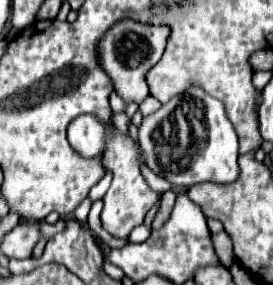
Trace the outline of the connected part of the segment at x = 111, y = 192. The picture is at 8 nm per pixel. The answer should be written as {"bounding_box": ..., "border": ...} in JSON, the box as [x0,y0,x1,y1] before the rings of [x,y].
{"bounding_box":[67,114,159,238],"border":[[[93,114],[77,116],[77,118],[69,124],[67,136],[69,136],[71,148],[73,148],[77,154],[81,154],[83,158],[101,158],[103,168],[105,168],[107,172],[113,172],[113,182],[111,182],[107,194],[103,196],[105,206],[103,206],[101,212],[101,221],[103,228],[107,230],[111,236],[115,236],[115,238],[127,238],[129,232],[131,232],[135,226],[139,226],[139,224],[143,222],[147,210],[149,210],[151,206],[155,206],[157,200],[159,200],[159,192],[151,190],[151,188],[147,186],[143,174],[141,174],[141,152],[139,152],[137,142],[135,142],[129,134],[121,134],[115,124],[111,124],[111,122],[101,122],[101,118],[93,116]]]}

